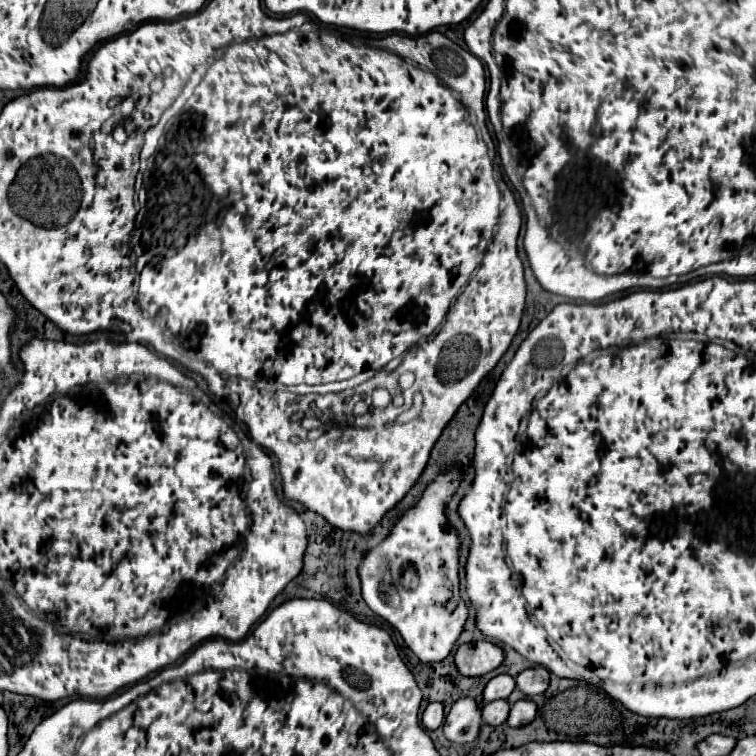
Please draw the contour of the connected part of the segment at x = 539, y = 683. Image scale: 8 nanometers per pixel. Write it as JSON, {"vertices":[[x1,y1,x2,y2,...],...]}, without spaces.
{"vertices":[[545,666,527,668,517,676,517,688,527,696,543,694,549,688,549,676,551,672]]}

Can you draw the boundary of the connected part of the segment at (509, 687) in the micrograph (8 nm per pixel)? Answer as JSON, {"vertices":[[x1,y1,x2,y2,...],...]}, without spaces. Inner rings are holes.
{"vertices":[[499,674,487,682,483,698,485,698,485,702,507,698,513,692,513,688,515,688,515,680,509,674]]}

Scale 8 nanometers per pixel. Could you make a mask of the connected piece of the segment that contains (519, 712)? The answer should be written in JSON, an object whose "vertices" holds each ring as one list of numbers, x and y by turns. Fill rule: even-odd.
{"vertices":[[519,700,511,708,507,724,513,726,513,728,525,726,525,724,529,724,535,718,535,714,537,714,537,706,535,706,533,700]]}

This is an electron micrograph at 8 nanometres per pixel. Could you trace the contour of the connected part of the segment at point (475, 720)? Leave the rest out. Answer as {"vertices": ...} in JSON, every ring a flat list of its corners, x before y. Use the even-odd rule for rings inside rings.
{"vertices":[[465,696,451,706,451,712,447,714,443,724,443,732,449,742,467,744,479,736,481,724,483,724,481,708,477,706,475,698]]}

